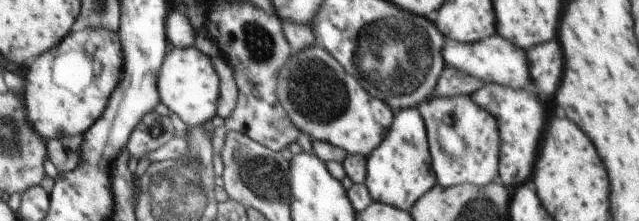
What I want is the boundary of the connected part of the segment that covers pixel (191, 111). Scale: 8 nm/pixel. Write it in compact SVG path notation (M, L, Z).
M194 46L174 48L164 59L159 72L158 91L161 103L178 115L187 127L206 125L216 112L218 101L218 75L208 59L208 55L200 53Z

